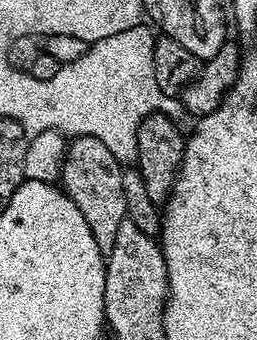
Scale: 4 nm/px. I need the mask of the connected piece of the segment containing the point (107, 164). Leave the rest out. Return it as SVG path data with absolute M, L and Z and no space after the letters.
M88 135L69 139L62 161L60 189L70 197L72 204L76 204L76 208L80 208L80 212L84 212L84 220L88 220L88 228L92 228L92 236L96 236L96 244L103 256L112 252L112 244L116 244L116 228L127 221L122 187L123 169L123 163L100 140Z

